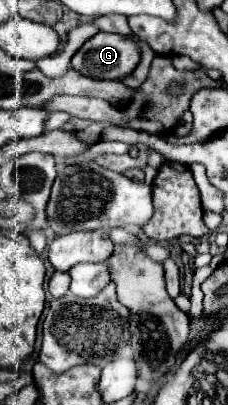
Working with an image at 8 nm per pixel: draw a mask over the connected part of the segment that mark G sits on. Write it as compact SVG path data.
M97 32L89 38L73 56L71 66L91 78L119 78L133 72L141 60L141 50L137 40Z

